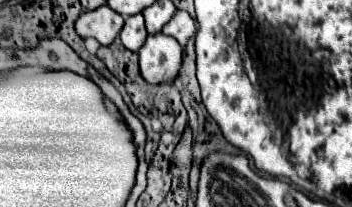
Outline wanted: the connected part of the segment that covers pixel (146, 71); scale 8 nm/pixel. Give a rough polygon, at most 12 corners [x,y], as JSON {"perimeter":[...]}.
{"perimeter":[[163,33],[139,49],[147,83],[173,83],[181,45]]}

